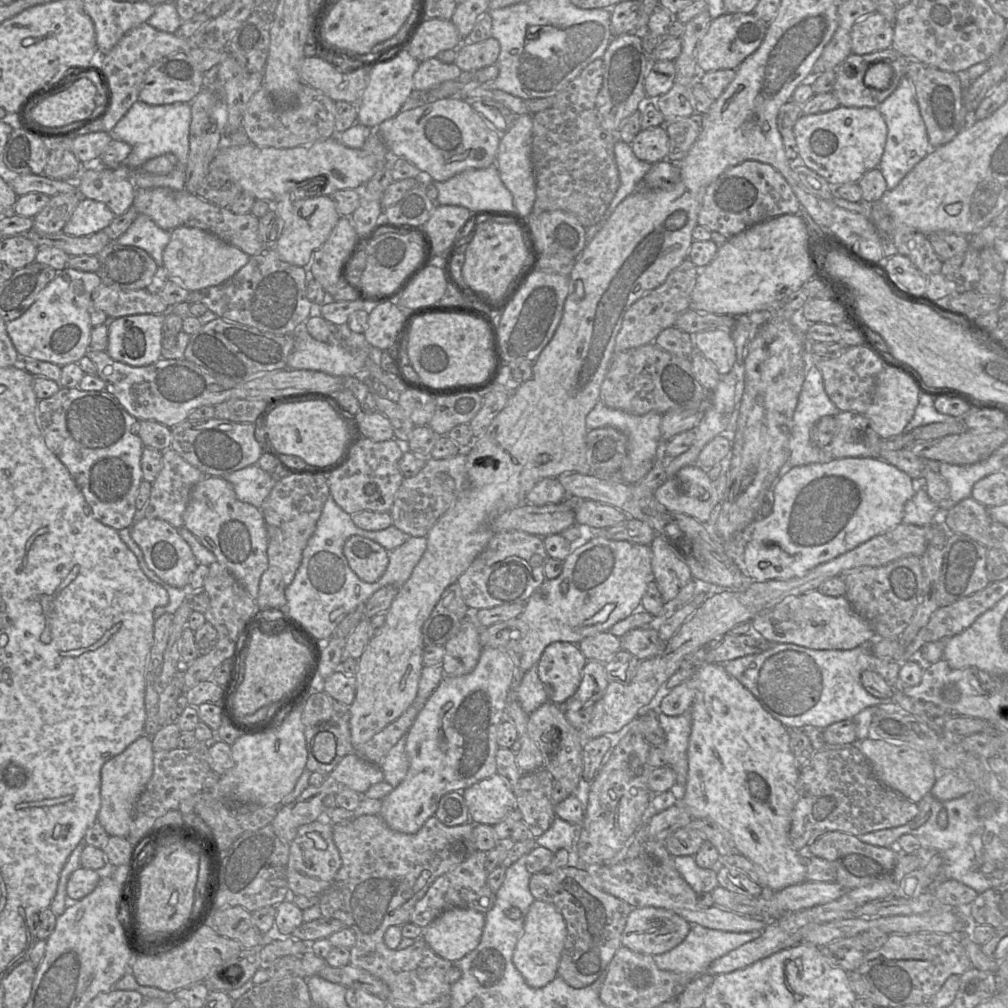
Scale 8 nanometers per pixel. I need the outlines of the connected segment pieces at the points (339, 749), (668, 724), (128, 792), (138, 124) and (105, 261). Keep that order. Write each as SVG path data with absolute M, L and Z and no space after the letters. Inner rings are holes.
M324 691L306 697L302 711L307 748L306 770L328 775L345 755L353 752L349 719L349 707L336 701ZM322 731L331 732L336 740L336 753L329 763L317 761L312 753L313 738Z
M689 709L678 716L658 713L658 721L666 734L665 744L659 748L664 751L667 765L676 772L676 790L681 790L688 777L687 749L692 725L691 711Z
M141 735L123 752L105 762L100 770L100 809L97 822L109 836L126 837L131 828L133 807L153 773L152 737Z
M140 100L133 103L125 115L111 131L112 139L128 143L132 150L123 165L130 171L130 181L136 188L168 187L185 190L185 169L189 153L189 131L191 106L188 102L174 102L165 105L151 105ZM172 153L177 158L175 168L166 175L154 175L141 170L141 166L151 158Z
M108 243L97 255L101 282L124 291L146 289L158 268L154 259L136 246Z

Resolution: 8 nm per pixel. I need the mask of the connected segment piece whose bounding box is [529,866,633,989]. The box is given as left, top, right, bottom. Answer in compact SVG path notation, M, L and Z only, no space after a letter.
M565 866L550 873L535 873L531 875L529 889L535 900L553 904L565 920L567 935L558 964L558 976L575 989L591 985L622 946L622 932L633 908L599 888L593 869L585 866Z

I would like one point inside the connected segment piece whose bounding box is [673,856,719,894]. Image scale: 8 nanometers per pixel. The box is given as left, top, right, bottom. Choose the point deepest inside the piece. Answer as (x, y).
(699, 879)

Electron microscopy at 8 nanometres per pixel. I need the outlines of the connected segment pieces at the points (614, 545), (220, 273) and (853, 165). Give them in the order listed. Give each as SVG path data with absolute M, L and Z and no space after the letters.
M596 536L584 545L572 551L563 561L561 574L554 579L546 579L542 585L525 602L521 620L527 624L527 634L519 644L518 659L514 668L514 679L508 692L505 706L505 719L513 722L521 743L516 753L516 764L522 774L543 768L543 756L534 740L528 734L528 714L522 709L517 699L517 687L526 671L536 666L544 649L553 642L580 643L584 638L601 632L608 632L617 622L627 618L640 609L641 600L647 585L653 580L651 567L652 553L649 545L635 544L628 541L610 540L603 536Z
M178 227L170 232L170 241L163 251L163 267L167 278L188 291L221 284L248 262L250 256L216 235L195 227Z
M838 106L824 113L801 115L793 133L805 166L834 187L858 183L867 172L878 168L886 144L887 125L878 108Z

